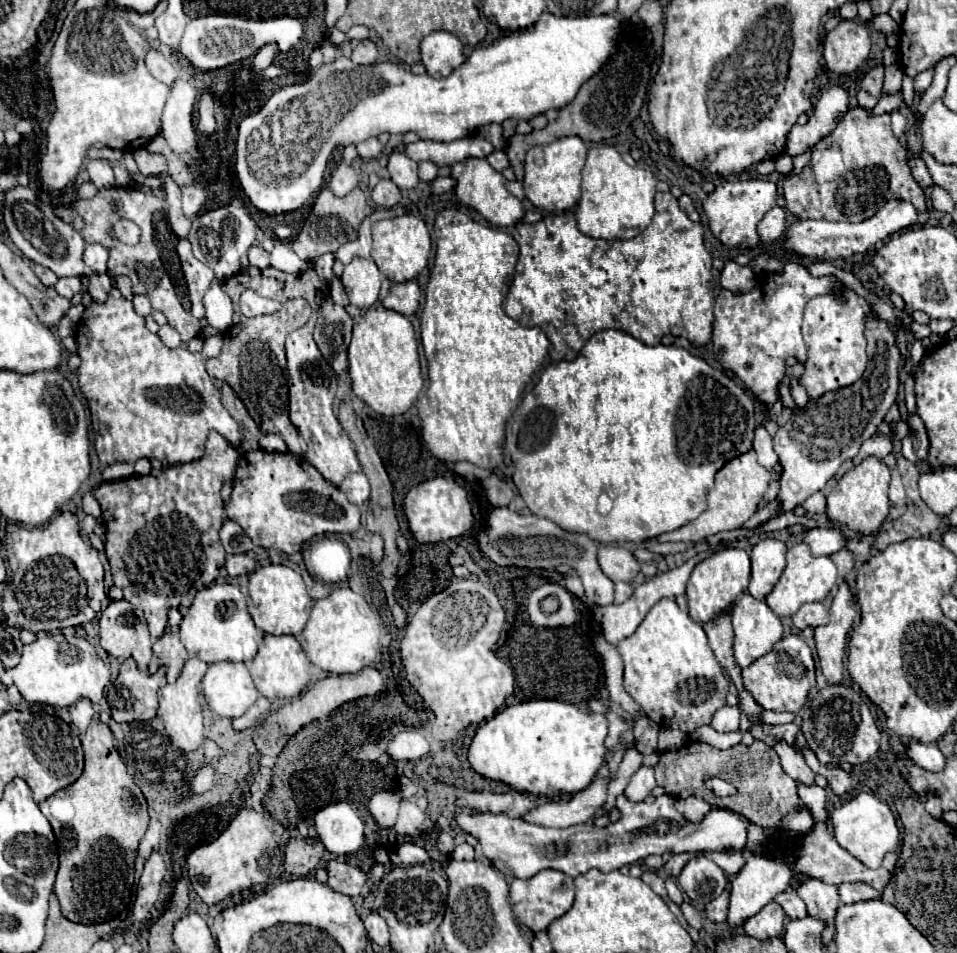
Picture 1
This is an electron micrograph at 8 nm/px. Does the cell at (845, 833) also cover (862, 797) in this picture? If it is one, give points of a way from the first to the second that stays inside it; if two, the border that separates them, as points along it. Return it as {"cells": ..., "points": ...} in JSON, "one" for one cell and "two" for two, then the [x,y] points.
{"cells":"one","points":[[859,825]]}

